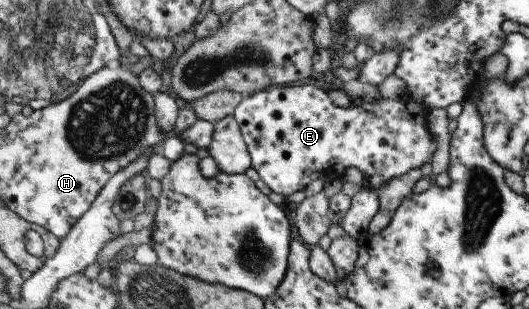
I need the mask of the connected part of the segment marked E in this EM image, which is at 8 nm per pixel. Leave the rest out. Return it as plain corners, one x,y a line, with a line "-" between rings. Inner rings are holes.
297,83
288,87
271,87
268,91
246,96
235,110
234,116
238,119
243,137
250,148
252,167
273,192
286,197
309,185
307,179
315,177
321,181
323,171
329,165
339,165
341,171
347,167
355,167
361,171
363,179
369,182
370,187
361,187
360,192
350,198
350,206
340,223
345,234
355,239
362,231
365,232
369,221
377,213
379,202
374,189
388,179
419,168
423,163
431,163
437,144
426,128
426,110
424,104
409,97
395,101
379,98
371,106
363,104
356,107
351,105
347,109
339,108
331,102
325,90

